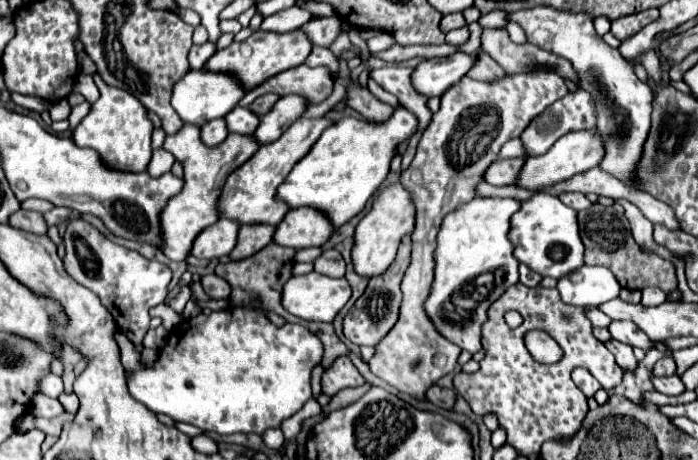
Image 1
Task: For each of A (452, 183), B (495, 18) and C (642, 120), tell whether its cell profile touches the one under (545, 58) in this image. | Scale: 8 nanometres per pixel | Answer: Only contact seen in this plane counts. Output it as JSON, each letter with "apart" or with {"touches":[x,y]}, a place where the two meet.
{"A":{"touches":[538,72]},"B":{"touches":[493,28]},"C":{"touches":[557,55]}}

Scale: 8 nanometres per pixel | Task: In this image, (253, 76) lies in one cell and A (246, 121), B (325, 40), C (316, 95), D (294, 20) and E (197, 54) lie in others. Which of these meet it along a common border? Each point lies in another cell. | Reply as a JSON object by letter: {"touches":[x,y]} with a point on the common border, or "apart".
{"A":"apart","B":{"touches":[307,36]},"C":{"touches":[275,75]},"D":{"touches":[279,32]},"E":{"touches":[209,57]}}

